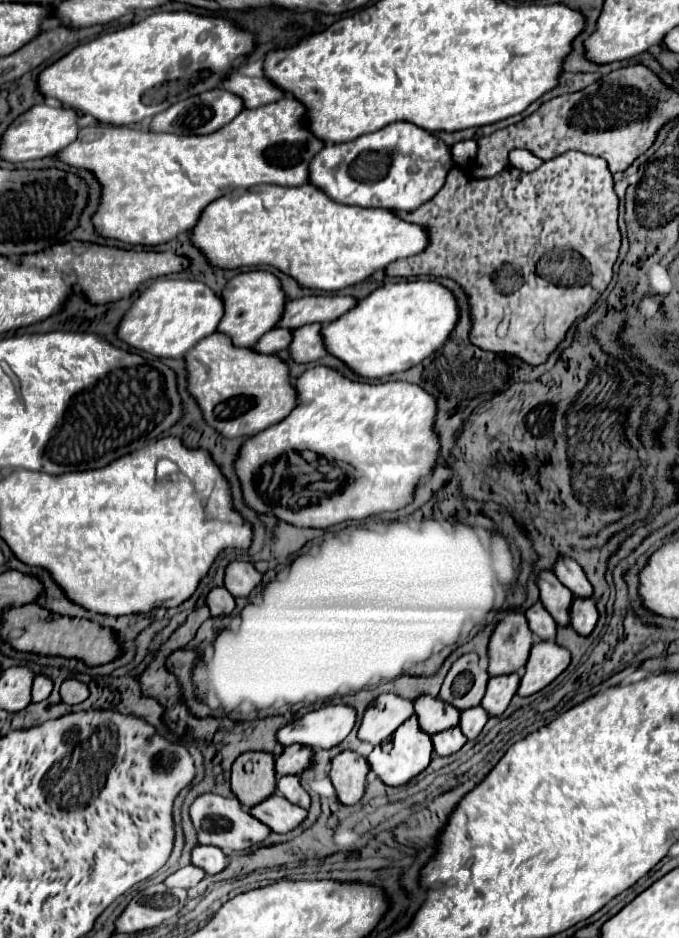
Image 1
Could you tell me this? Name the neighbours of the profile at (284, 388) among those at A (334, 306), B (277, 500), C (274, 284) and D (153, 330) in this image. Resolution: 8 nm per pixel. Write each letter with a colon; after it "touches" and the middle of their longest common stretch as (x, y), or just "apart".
A: apart
B: touches (283, 418)
C: touches (232, 339)
D: touches (198, 342)

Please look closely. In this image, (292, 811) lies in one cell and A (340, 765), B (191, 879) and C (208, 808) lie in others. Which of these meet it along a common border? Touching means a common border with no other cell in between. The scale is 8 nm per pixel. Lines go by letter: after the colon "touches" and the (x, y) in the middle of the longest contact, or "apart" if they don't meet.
A: apart
B: apart
C: touches (260, 820)

